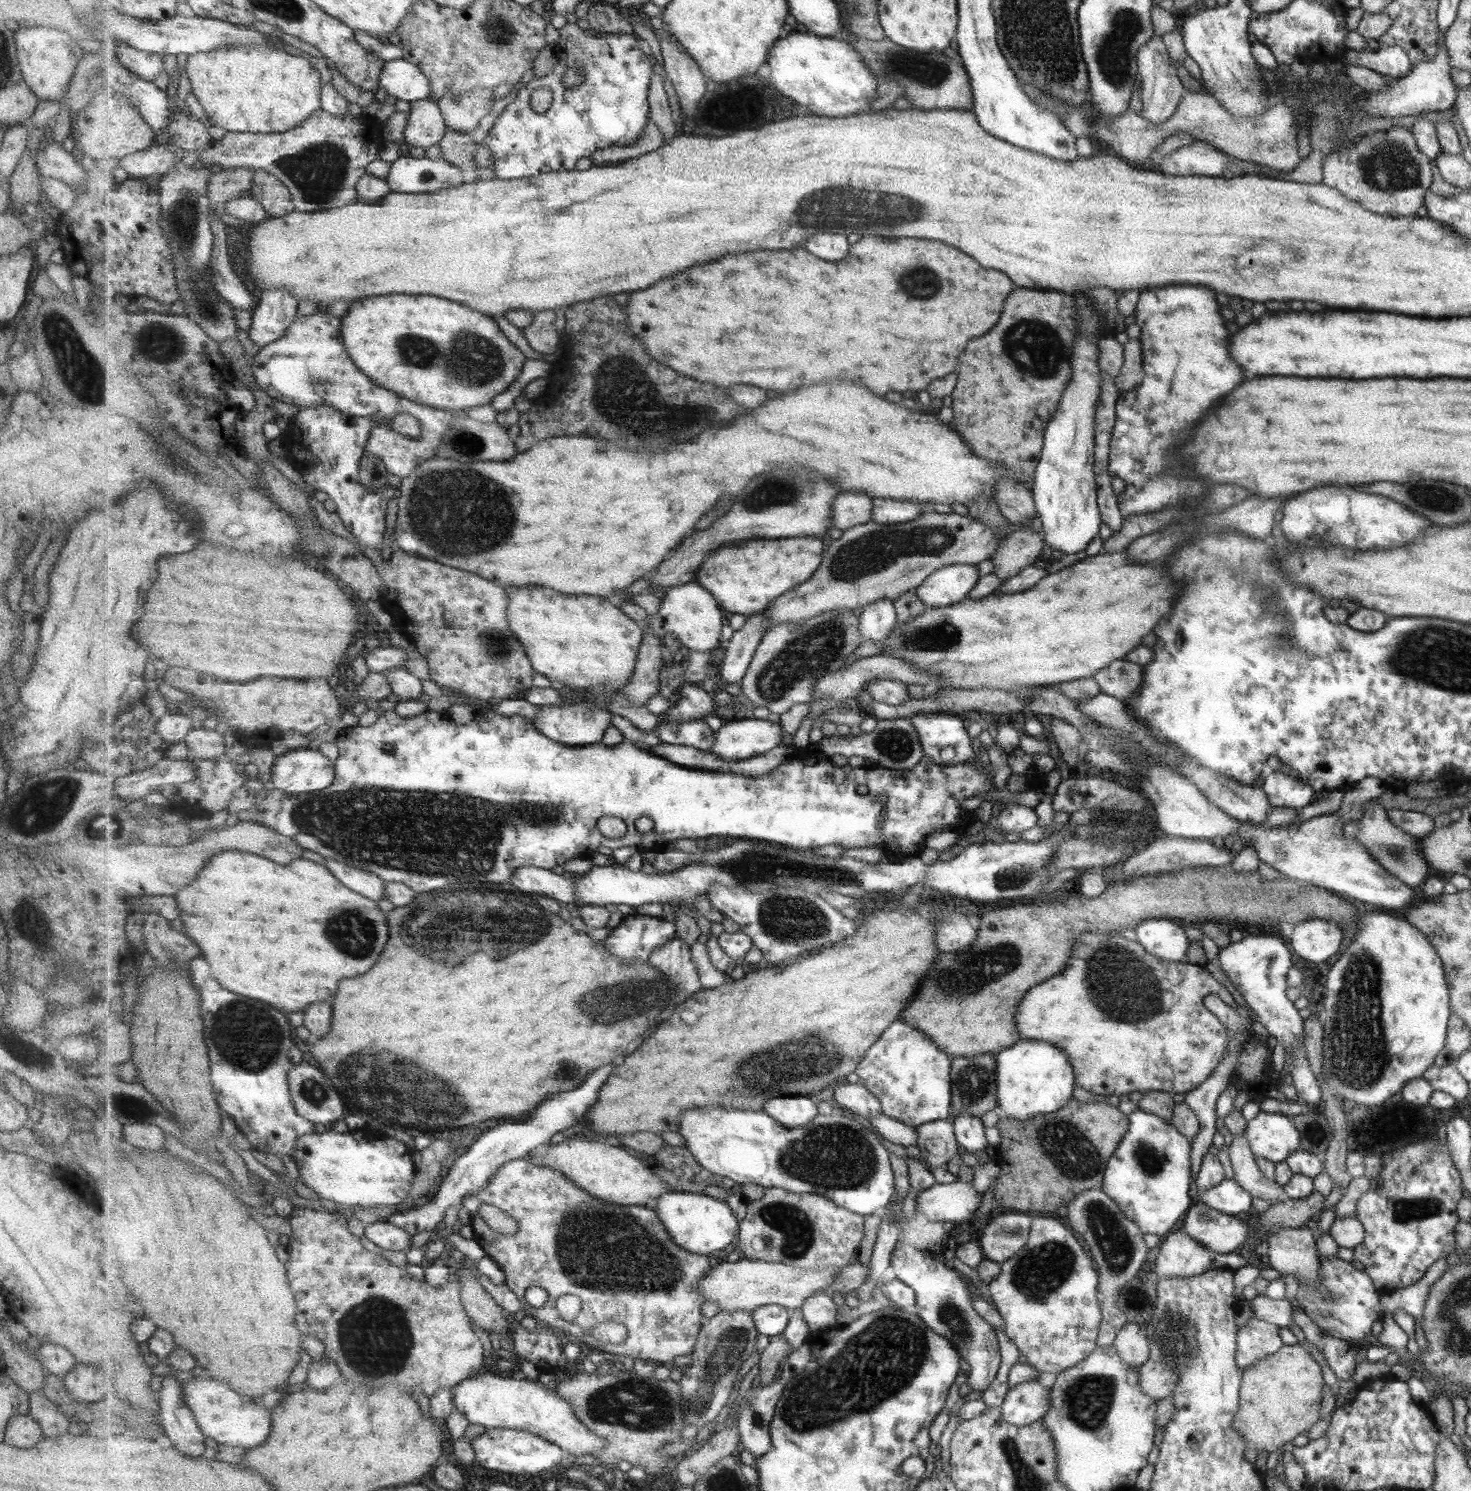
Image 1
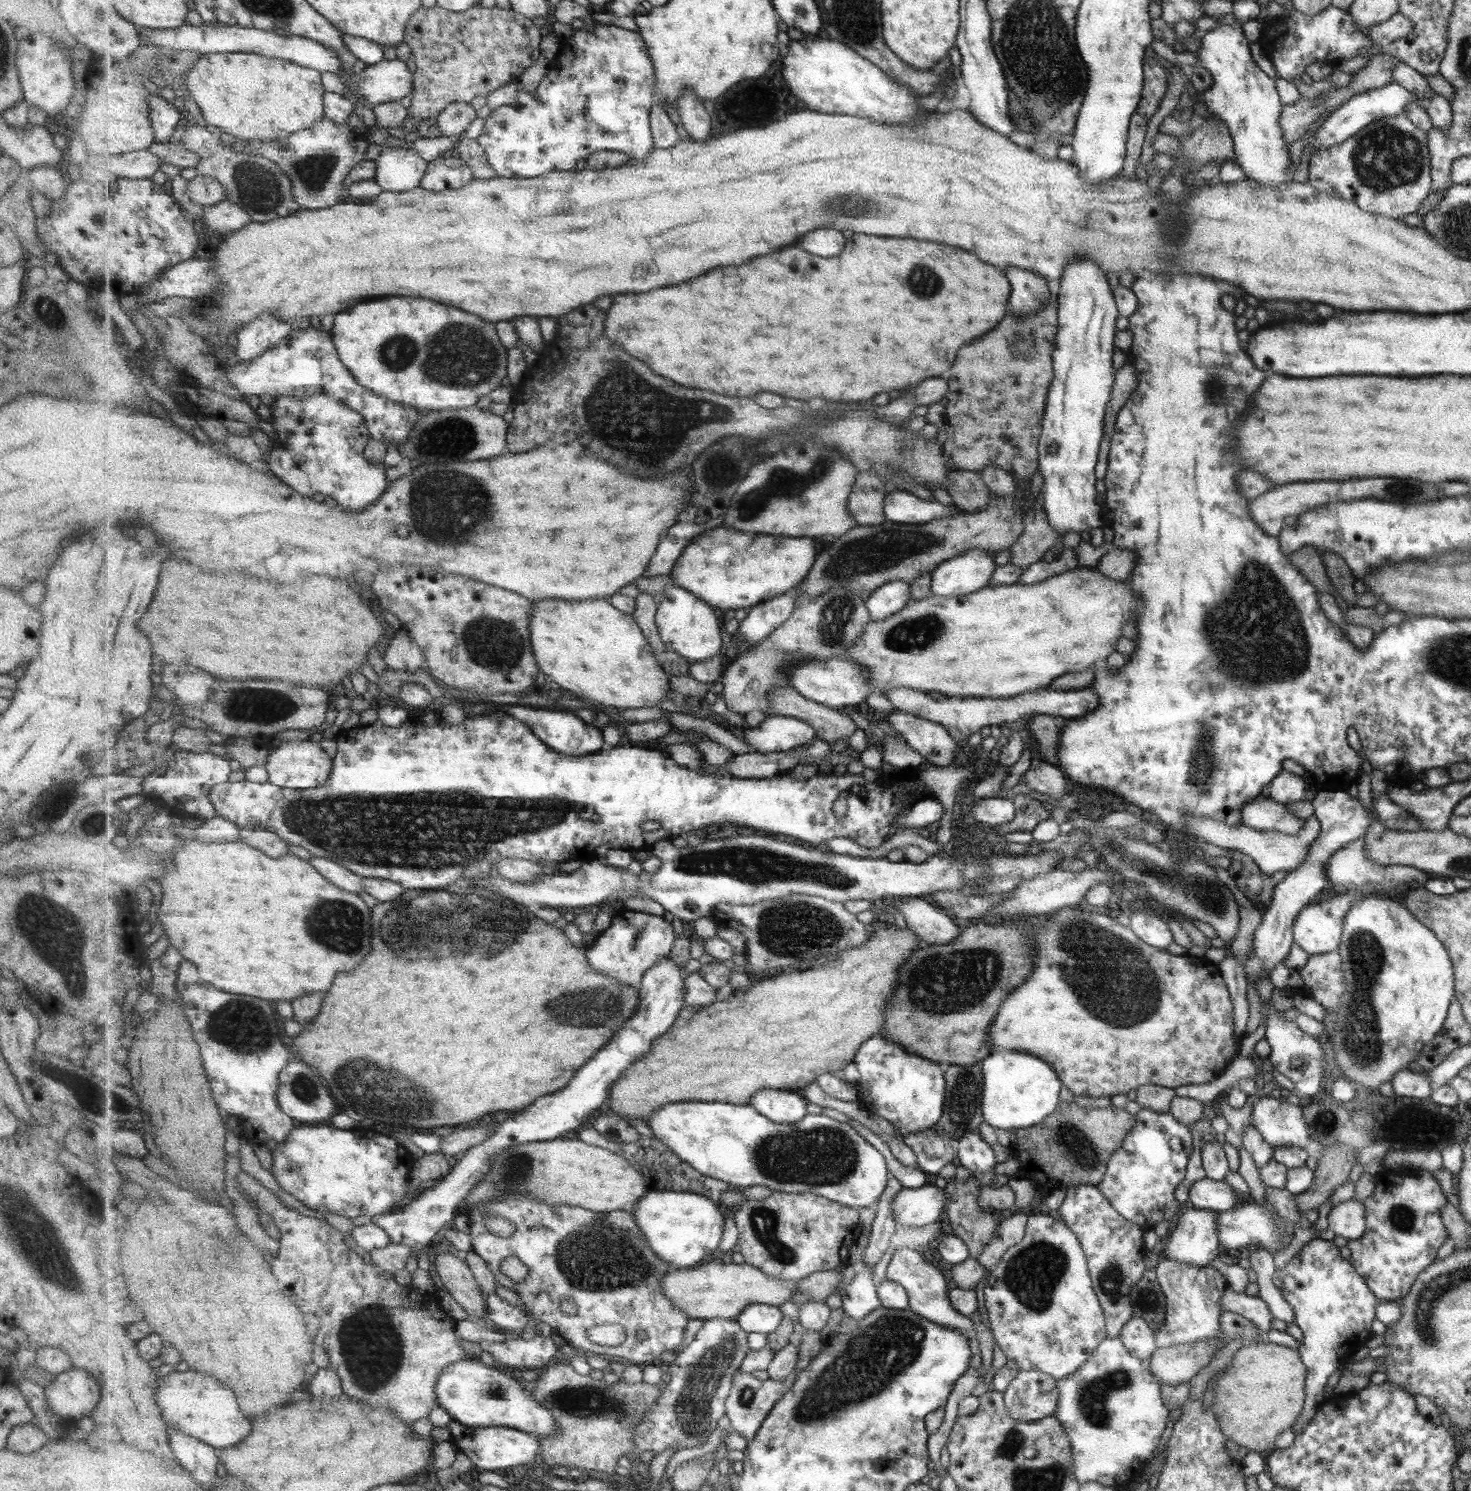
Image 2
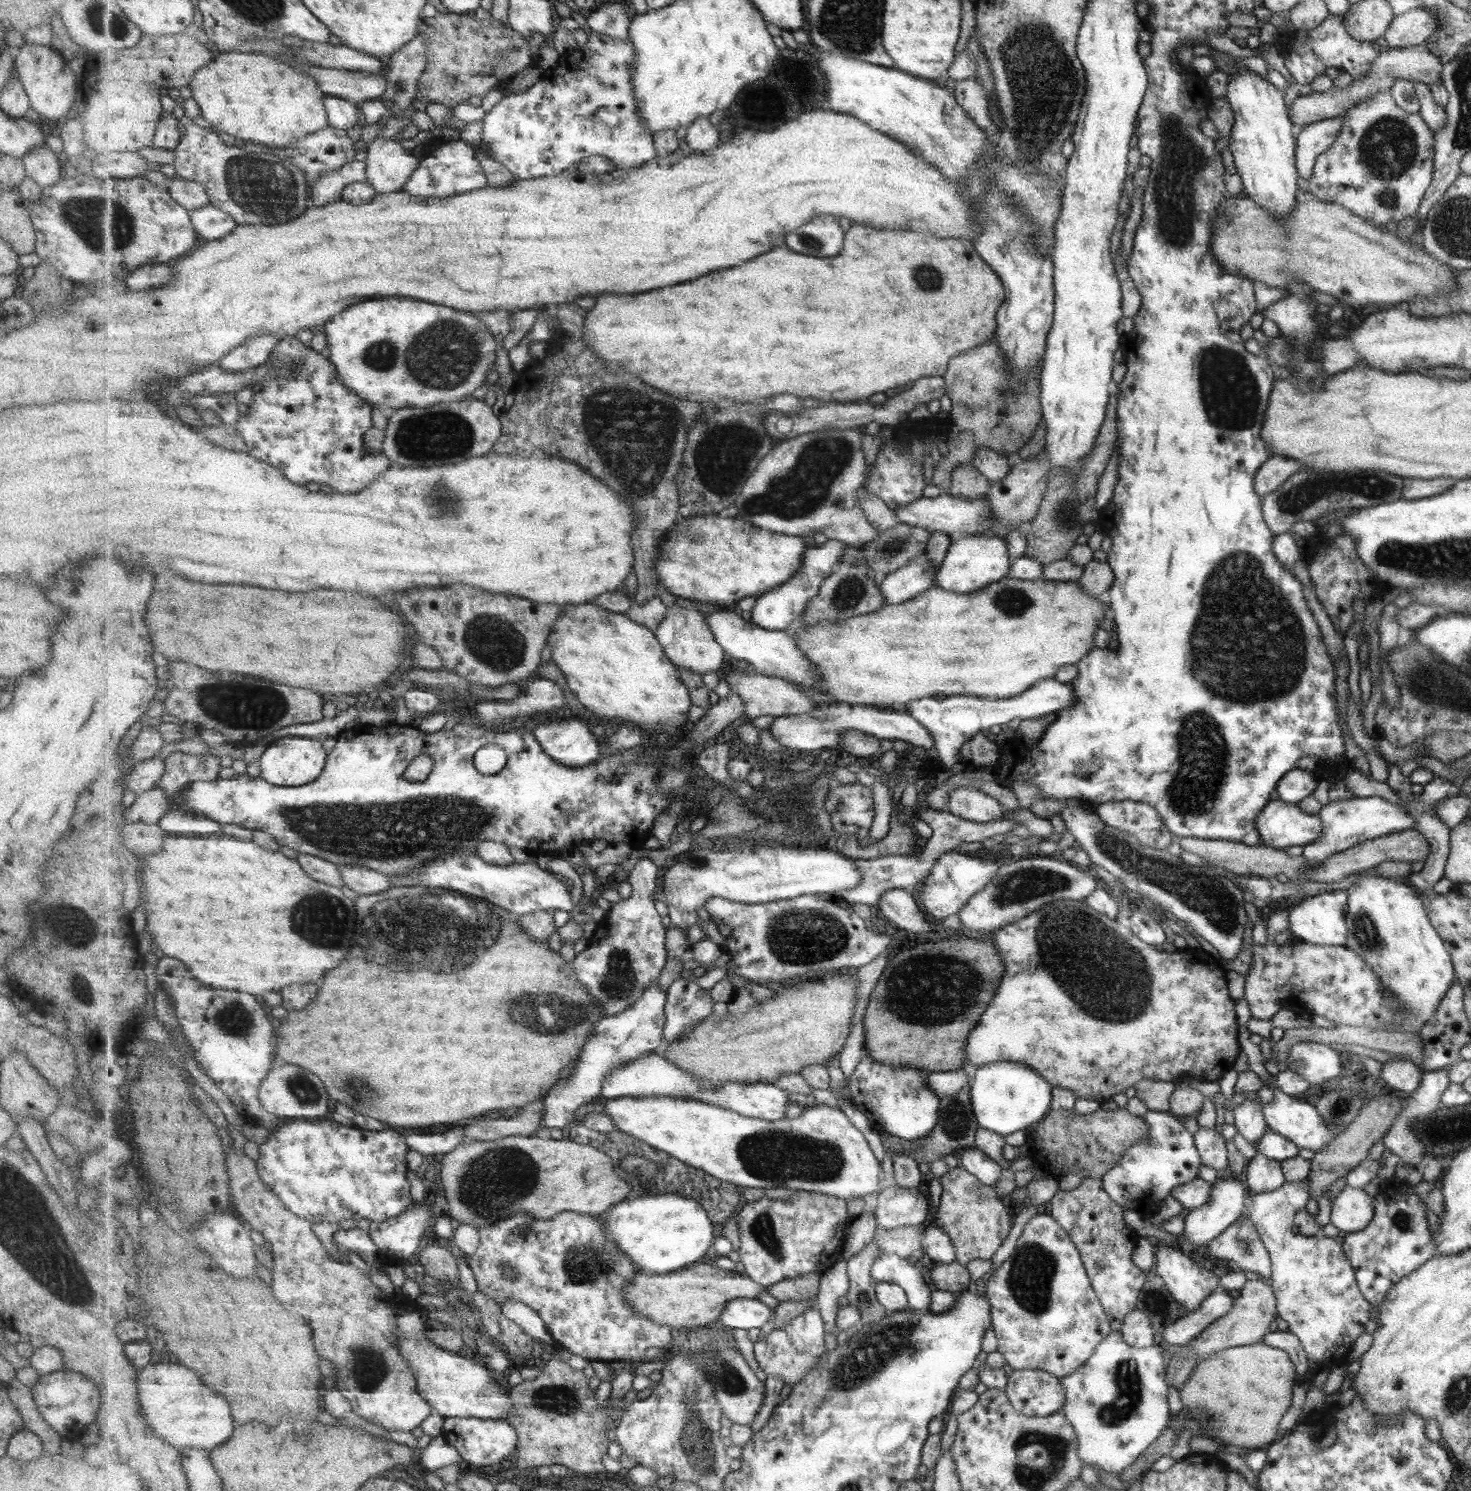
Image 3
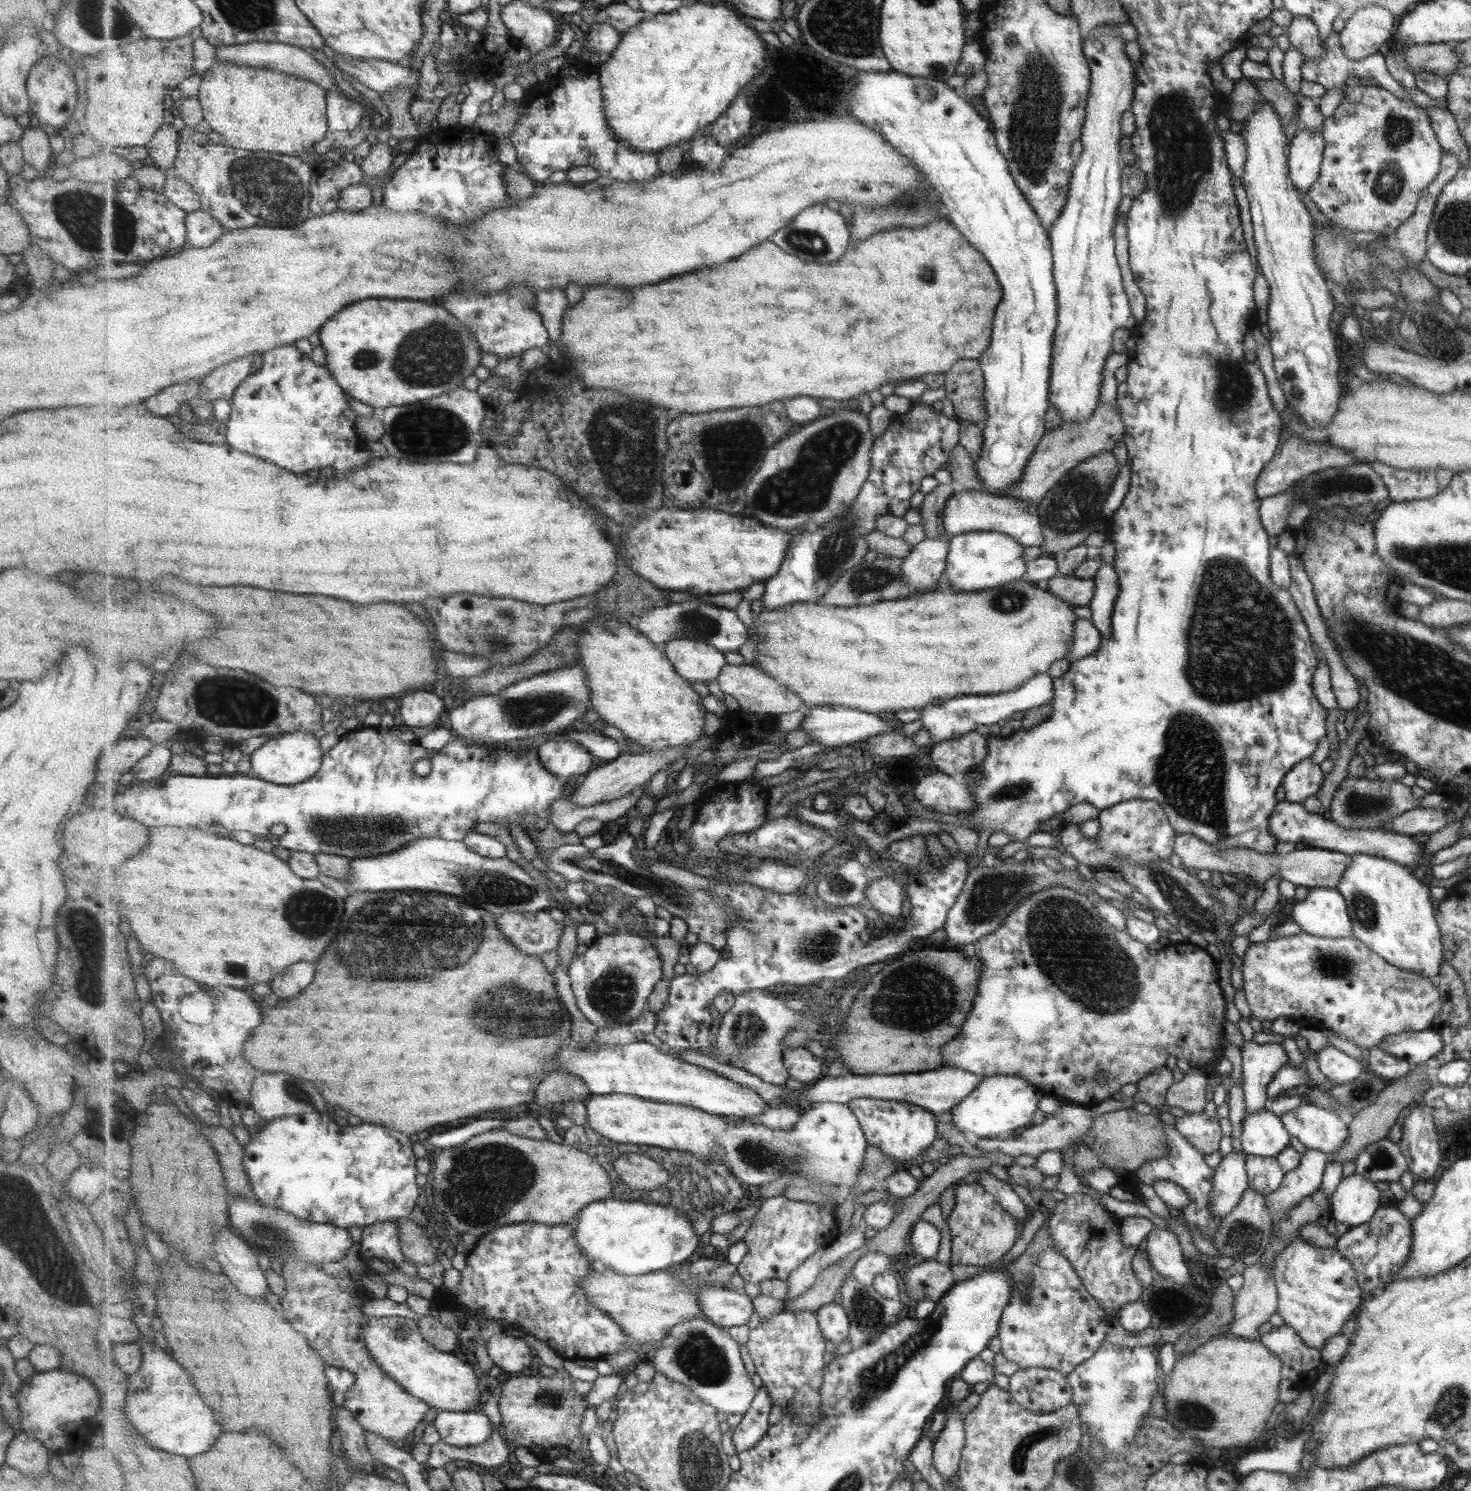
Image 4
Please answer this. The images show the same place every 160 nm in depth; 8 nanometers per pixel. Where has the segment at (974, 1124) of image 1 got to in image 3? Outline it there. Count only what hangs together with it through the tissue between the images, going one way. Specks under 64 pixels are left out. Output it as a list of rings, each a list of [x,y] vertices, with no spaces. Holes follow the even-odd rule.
[[[964,1147],[961,1149],[960,1157],[957,1161],[961,1168],[975,1176],[975,1179],[979,1180],[979,1183],[982,1183],[983,1186],[993,1188],[995,1183],[999,1181],[1001,1167],[976,1147]]]

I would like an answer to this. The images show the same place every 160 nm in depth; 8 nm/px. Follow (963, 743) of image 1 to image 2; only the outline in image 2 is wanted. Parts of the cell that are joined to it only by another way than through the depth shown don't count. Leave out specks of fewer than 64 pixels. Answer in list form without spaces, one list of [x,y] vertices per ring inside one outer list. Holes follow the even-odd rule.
[[[894,710],[886,719],[887,724],[904,736],[907,746],[929,760],[935,766],[953,764],[955,752],[954,739],[941,723],[931,722],[930,719]]]

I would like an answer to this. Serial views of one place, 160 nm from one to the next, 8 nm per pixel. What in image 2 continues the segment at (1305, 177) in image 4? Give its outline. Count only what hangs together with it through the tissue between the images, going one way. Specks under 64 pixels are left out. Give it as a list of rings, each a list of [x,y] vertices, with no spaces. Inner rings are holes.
[[[1389,82],[1389,84],[1374,88],[1374,90],[1365,91],[1359,93],[1343,102],[1343,105],[1333,110],[1318,127],[1314,133],[1315,144],[1311,144],[1313,147],[1312,154],[1327,148],[1333,147],[1337,144],[1341,144],[1345,139],[1351,138],[1359,129],[1365,125],[1373,124],[1379,118],[1385,118],[1387,116],[1399,116],[1403,114],[1403,108],[1410,102],[1415,102],[1417,106],[1426,106],[1423,99],[1417,99],[1415,95],[1407,93],[1405,88],[1398,86],[1395,82]]]

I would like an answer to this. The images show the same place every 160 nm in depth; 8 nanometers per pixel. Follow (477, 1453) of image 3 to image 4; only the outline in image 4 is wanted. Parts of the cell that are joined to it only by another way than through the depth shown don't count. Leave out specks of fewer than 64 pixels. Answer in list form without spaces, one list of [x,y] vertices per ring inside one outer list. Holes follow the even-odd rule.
[[[480,1410],[441,1411],[434,1420],[441,1438],[457,1447],[473,1447],[490,1440],[494,1431],[491,1419]]]

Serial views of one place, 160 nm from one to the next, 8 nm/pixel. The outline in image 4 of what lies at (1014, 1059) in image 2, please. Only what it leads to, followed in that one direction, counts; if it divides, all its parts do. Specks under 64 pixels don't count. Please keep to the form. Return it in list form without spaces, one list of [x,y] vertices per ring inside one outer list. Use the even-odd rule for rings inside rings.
[[[1015,1076],[983,1077],[981,1083],[969,1095],[962,1098],[957,1106],[953,1106],[948,1115],[951,1116],[951,1123],[959,1132],[971,1132],[979,1138],[997,1138],[1005,1132],[1009,1134],[1015,1128],[1025,1128],[1042,1096],[1043,1092],[1039,1092],[1039,1088]]]

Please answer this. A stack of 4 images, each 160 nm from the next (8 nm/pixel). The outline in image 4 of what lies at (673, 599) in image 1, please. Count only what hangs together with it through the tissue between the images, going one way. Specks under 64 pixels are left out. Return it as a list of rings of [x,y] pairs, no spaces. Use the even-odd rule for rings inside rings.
[[[675,639],[663,646],[675,670],[690,683],[718,680],[725,662],[725,653],[710,643],[691,639]]]

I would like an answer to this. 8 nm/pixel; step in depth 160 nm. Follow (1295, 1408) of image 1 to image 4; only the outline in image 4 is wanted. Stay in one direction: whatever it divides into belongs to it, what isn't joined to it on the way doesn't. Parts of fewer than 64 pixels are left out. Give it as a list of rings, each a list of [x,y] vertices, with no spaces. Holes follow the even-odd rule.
[[[1224,1336],[1204,1342],[1191,1354],[1177,1358],[1171,1372],[1162,1376],[1163,1408],[1177,1422],[1170,1425],[1186,1439],[1197,1440],[1203,1453],[1257,1440],[1278,1400],[1281,1368],[1281,1359],[1257,1340]]]

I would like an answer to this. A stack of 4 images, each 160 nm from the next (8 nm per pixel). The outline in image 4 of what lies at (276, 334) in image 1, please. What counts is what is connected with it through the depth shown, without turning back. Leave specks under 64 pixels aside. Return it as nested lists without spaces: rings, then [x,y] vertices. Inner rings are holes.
[[[255,353],[220,366],[208,377],[204,377],[198,397],[215,406],[221,400],[231,400],[234,397],[235,389],[253,372],[251,369],[253,358],[262,355]]]

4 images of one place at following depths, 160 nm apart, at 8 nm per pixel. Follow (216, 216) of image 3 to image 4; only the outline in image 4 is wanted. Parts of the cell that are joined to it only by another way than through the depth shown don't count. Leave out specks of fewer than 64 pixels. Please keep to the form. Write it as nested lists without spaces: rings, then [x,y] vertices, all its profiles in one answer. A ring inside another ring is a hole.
[[[202,209],[187,213],[187,247],[209,248],[225,233],[223,225],[213,215]]]

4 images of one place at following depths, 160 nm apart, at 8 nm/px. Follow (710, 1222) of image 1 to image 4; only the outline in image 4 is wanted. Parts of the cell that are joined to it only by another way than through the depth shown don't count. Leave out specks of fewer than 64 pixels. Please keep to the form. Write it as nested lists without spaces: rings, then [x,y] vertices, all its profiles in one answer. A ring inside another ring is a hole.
[[[613,1198],[603,1199],[587,1205],[573,1221],[575,1240],[578,1247],[590,1262],[601,1269],[607,1268],[627,1276],[639,1276],[657,1271],[671,1270],[691,1258],[695,1251],[700,1251],[702,1238],[695,1232],[690,1218],[679,1212],[674,1206],[647,1204],[646,1202],[623,1202]]]

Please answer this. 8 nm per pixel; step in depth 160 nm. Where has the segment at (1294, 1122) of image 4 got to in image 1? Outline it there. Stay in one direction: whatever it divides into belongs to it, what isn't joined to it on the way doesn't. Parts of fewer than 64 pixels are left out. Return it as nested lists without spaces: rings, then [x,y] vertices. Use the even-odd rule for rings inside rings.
[[[1259,1111],[1247,1125],[1247,1142],[1254,1156],[1269,1159],[1275,1164],[1285,1161],[1287,1156],[1301,1148],[1301,1135],[1293,1119],[1282,1113]]]

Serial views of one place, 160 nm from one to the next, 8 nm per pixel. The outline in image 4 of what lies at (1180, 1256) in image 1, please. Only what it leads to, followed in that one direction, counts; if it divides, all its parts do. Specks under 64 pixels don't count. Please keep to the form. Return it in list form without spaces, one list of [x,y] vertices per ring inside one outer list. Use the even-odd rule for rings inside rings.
[[[1233,1151],[1222,1155],[1214,1168],[1214,1189],[1210,1196],[1210,1209],[1214,1217],[1222,1218],[1249,1188],[1244,1169],[1245,1159],[1243,1151]]]

